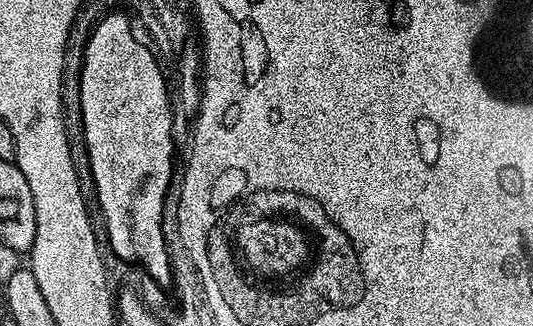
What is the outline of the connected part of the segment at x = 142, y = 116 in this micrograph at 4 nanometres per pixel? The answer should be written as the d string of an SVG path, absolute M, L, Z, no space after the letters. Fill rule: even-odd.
M95 35L91 51L87 51L87 75L83 75L83 111L87 111L87 143L91 143L91 159L95 159L95 179L99 179L99 199L103 199L103 211L107 211L107 223L111 223L111 239L115 239L115 251L127 255L127 259L139 259L139 263L163 257L163 235L155 227L155 211L159 211L159 199L155 195L139 195L139 175L143 175L143 155L147 151L159 151L155 139L163 139L163 71L155 71L156 63L145 57L138 43L130 35Z

